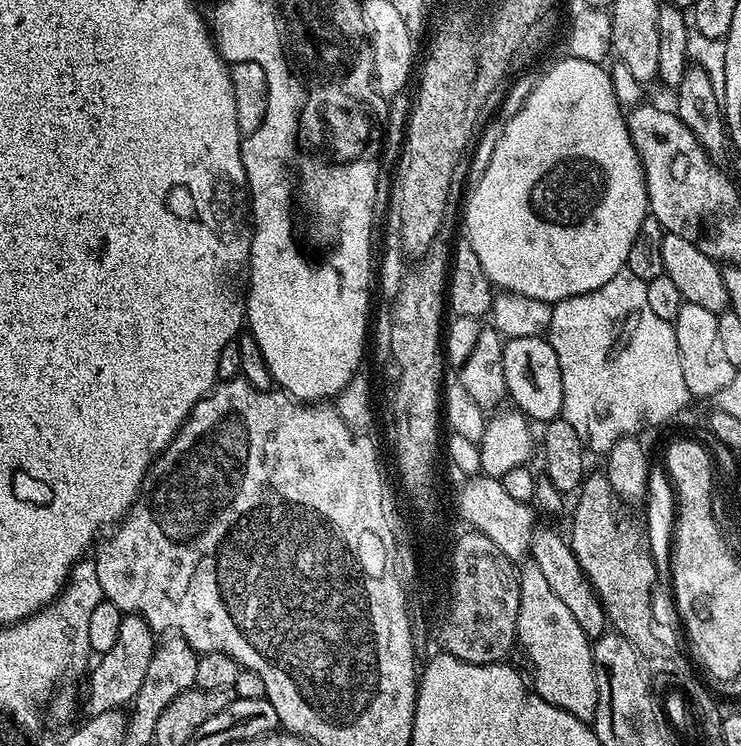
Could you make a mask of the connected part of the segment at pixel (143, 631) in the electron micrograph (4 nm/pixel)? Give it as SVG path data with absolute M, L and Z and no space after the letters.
M139 614L121 615L118 626L118 638L114 646L99 657L88 676L88 697L84 700L85 713L97 716L106 710L123 709L135 700L138 690L142 690L142 681L146 679L146 670L150 667L150 658L158 643L157 633Z

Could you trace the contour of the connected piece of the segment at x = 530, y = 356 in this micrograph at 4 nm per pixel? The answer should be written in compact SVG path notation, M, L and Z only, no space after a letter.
M544 336L514 338L504 346L504 373L506 386L513 404L528 417L529 421L547 422L563 413L562 370L558 366L558 354Z

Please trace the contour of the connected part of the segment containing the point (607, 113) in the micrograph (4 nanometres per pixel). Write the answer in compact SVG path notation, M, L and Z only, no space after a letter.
M565 55L545 76L541 75L533 92L513 116L507 117L503 125L504 133L494 150L488 167L475 181L476 189L468 196L468 205L464 208L464 228L466 239L474 246L474 254L482 262L482 268L497 289L506 292L517 292L528 298L538 298L555 302L574 298L578 294L590 294L590 290L598 290L614 274L625 271L630 254L630 246L634 246L634 238L638 238L638 230L642 222L650 215L648 210L648 191L644 167L640 161L638 150L628 133L628 121L616 92L612 89L612 78L607 67L594 61L584 61L571 55Z

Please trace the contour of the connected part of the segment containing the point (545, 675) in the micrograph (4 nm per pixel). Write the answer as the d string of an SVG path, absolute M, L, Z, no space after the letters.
M525 563L525 568L519 569L520 578L520 605L518 606L518 622L516 623L516 638L519 647L524 647L524 652L528 655L528 664L532 667L531 687L542 697L547 704L558 706L574 718L585 722L595 721L598 710L598 682L596 681L596 667L592 657L593 641L578 626L574 619L574 614L570 614L570 606L550 590L550 582L546 582L542 570L534 563Z

